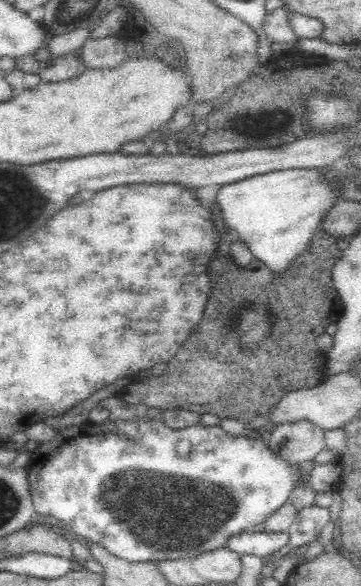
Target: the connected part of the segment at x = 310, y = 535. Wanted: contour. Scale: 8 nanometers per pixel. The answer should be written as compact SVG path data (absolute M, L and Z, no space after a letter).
M316 505L299 511L296 520L289 525L288 547L294 547L294 551L300 552L311 542L315 542L325 525L332 521L333 515L334 509L324 509Z

